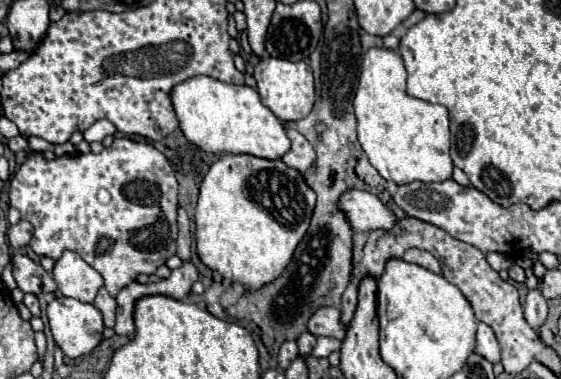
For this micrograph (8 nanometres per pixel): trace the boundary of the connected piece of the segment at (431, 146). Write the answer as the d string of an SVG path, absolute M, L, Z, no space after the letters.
M369 48L363 56L363 68L359 78L359 88L355 94L355 114L357 114L357 134L359 144L369 156L369 162L377 168L377 172L385 180L393 180L395 184L409 182L441 182L451 178L453 162L449 156L449 116L445 106L435 106L425 100L413 98L405 90L407 72L403 66L403 58L397 50L389 48Z

